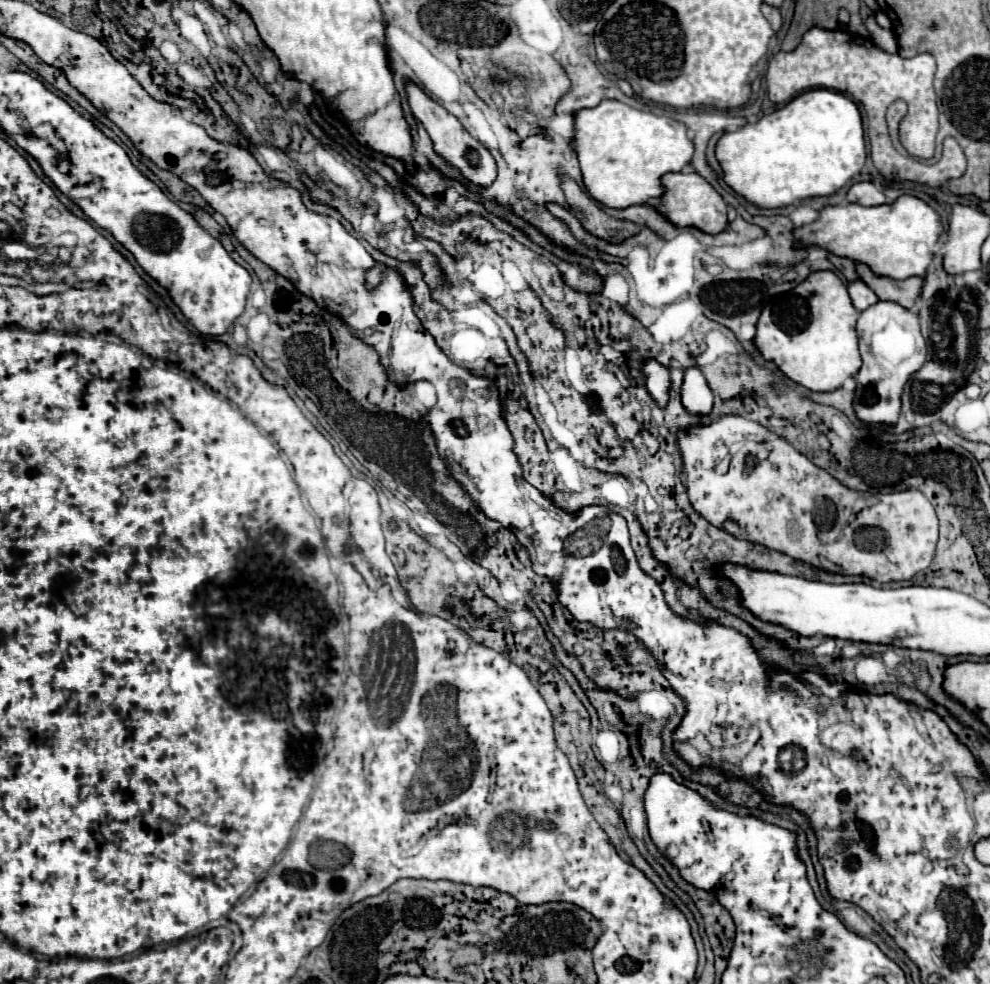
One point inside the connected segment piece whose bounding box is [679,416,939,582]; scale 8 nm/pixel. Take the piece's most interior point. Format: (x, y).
(734, 464)

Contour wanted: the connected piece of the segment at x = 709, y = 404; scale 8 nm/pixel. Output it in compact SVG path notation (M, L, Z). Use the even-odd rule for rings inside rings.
M697 366L685 370L681 384L681 402L689 410L689 414L695 416L707 416L713 408L713 392Z

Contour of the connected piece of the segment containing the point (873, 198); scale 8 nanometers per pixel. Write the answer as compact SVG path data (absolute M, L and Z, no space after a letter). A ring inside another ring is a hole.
M857 182L849 188L847 200L861 206L879 206L885 204L885 194L873 182Z

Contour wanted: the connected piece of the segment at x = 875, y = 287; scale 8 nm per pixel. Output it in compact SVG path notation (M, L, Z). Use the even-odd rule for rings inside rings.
M855 264L861 280L877 294L883 302L897 302L903 308L913 308L915 300L921 296L921 282L923 278L907 278L907 280L893 280L893 278L877 278L865 264Z

